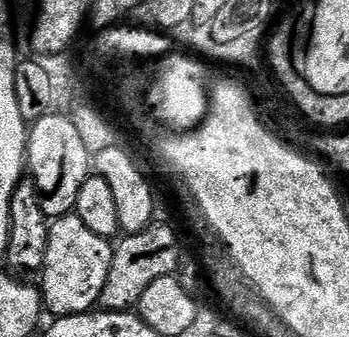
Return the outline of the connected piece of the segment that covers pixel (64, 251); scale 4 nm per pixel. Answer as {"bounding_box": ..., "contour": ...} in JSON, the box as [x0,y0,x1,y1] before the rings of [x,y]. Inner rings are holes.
{"bounding_box":[40,213,114,317],"contour":[[[73,213],[62,215],[53,220],[48,233],[48,253],[44,257],[44,265],[40,272],[40,290],[42,301],[47,312],[51,316],[61,317],[63,315],[84,315],[99,306],[98,298],[104,289],[104,281],[108,281],[108,269],[112,269],[112,257],[114,247],[111,240],[100,237],[80,221],[80,217]]]}

